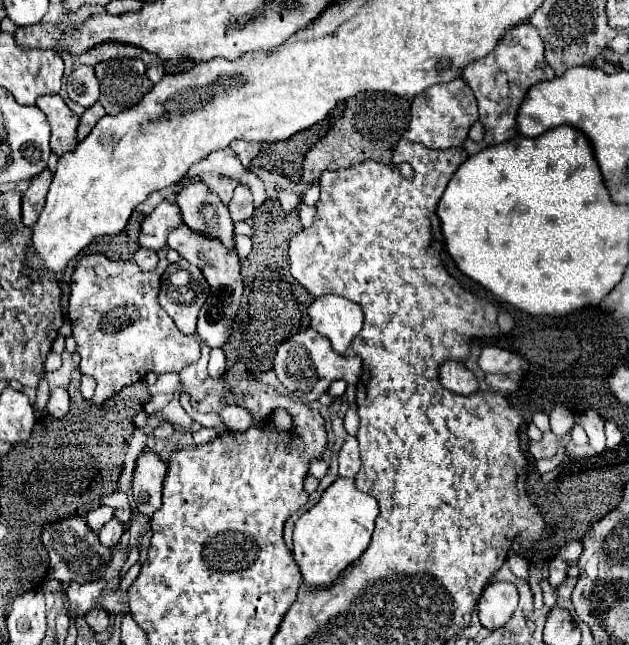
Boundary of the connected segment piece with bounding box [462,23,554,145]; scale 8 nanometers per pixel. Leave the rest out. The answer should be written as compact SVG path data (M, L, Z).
M520 23L520 27L514 27L502 41L496 45L492 53L488 53L482 59L472 61L464 73L462 79L470 83L474 97L478 99L478 111L480 111L480 123L484 125L484 141L488 145L498 145L516 135L516 111L522 103L526 91L538 83L548 81L554 77L554 71L544 61L544 43L538 35L538 31L528 25Z

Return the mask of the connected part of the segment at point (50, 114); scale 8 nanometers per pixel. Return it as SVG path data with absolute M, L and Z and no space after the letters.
M44 95L36 101L40 111L48 117L52 137L50 147L60 157L76 147L76 129L78 129L78 115L68 109L60 95Z

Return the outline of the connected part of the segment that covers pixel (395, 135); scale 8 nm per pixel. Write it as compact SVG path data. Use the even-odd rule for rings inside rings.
M358 93L350 97L344 105L342 117L304 155L302 181L312 183L328 169L330 171L346 169L366 159L390 163L394 145L398 143L402 131L408 127L408 119L410 119L410 103L404 97L396 97L392 93Z

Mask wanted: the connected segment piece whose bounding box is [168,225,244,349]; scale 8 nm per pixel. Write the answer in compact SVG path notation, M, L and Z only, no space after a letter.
M178 227L176 231L172 231L172 235L168 235L168 245L172 249L176 249L180 253L180 257L184 257L186 261L194 263L196 267L202 269L204 277L210 283L210 297L206 299L204 307L200 309L198 315L198 337L210 347L222 347L226 343L226 339L232 333L232 325L240 307L240 299L242 299L242 277L240 277L240 259L236 253L228 253L224 249L224 245L218 239L200 239L200 235L196 237L194 231L188 231L188 227Z

